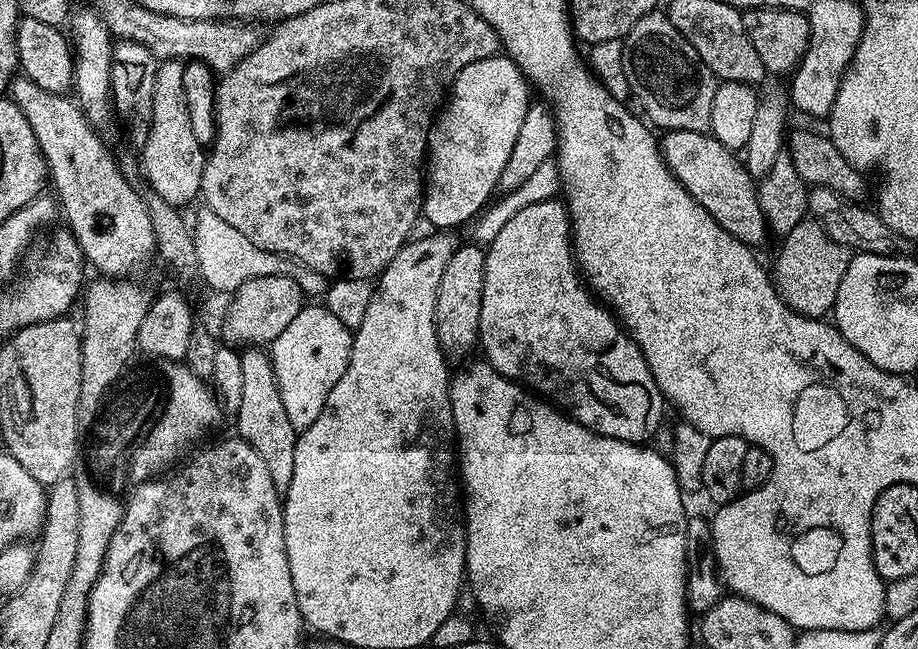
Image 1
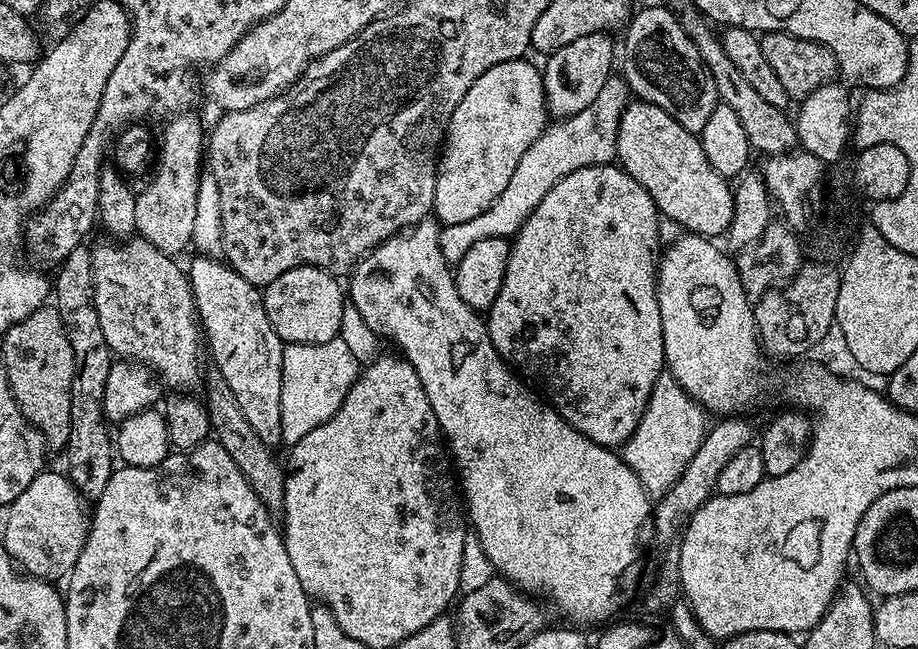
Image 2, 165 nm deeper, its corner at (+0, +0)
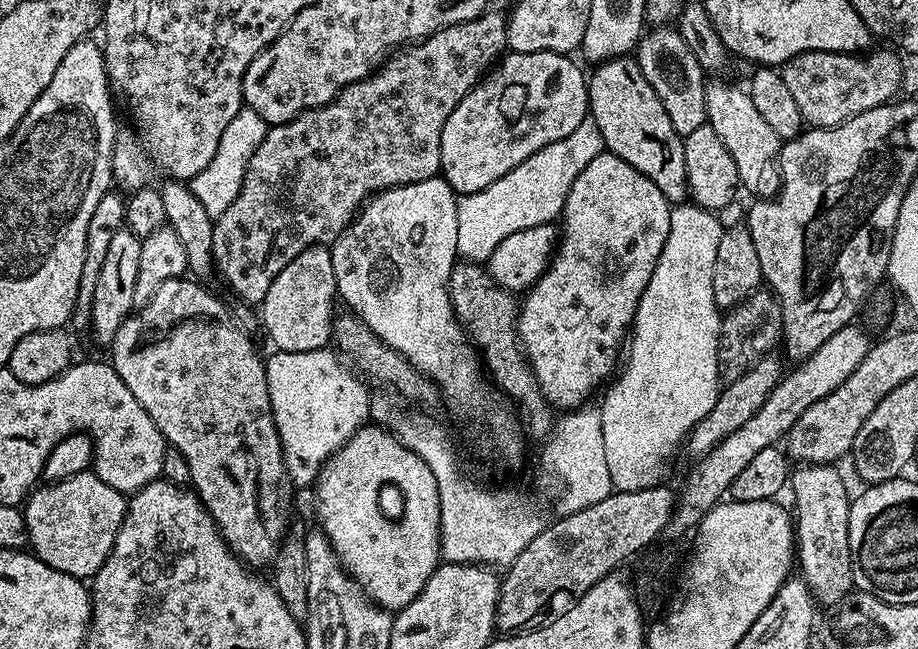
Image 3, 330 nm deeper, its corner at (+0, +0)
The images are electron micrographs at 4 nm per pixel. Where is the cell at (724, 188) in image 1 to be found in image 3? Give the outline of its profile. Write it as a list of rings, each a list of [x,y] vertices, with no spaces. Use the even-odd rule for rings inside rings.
[[[631,55],[615,56],[593,68],[587,77],[588,110],[602,134],[605,149],[646,174],[669,202],[683,201],[688,196],[684,137],[674,130],[662,98],[654,94],[654,86],[646,82],[638,62]]]

